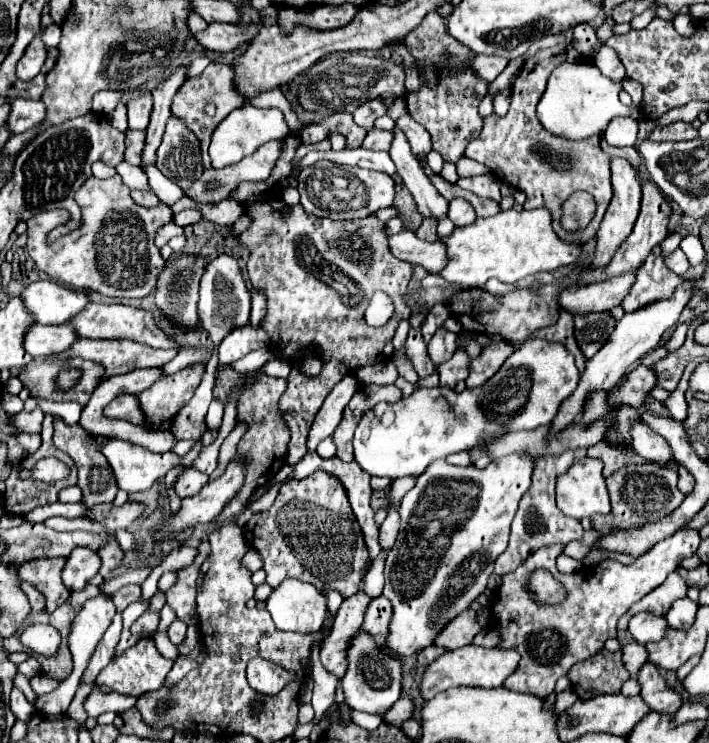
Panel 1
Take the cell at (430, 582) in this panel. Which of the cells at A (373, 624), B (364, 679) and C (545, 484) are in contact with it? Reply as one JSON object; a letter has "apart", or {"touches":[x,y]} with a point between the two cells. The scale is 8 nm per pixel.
{"A":{"touches":[391,607]},"B":{"touches":[390,654]},"C":{"touches":[515,515]}}

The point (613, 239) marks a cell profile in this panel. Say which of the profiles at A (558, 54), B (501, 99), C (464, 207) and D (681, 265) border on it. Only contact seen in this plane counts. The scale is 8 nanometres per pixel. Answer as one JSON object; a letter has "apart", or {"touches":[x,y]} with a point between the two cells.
{"A":{"touches":[612,187]},"B":"apart","C":"apart","D":"apart"}

